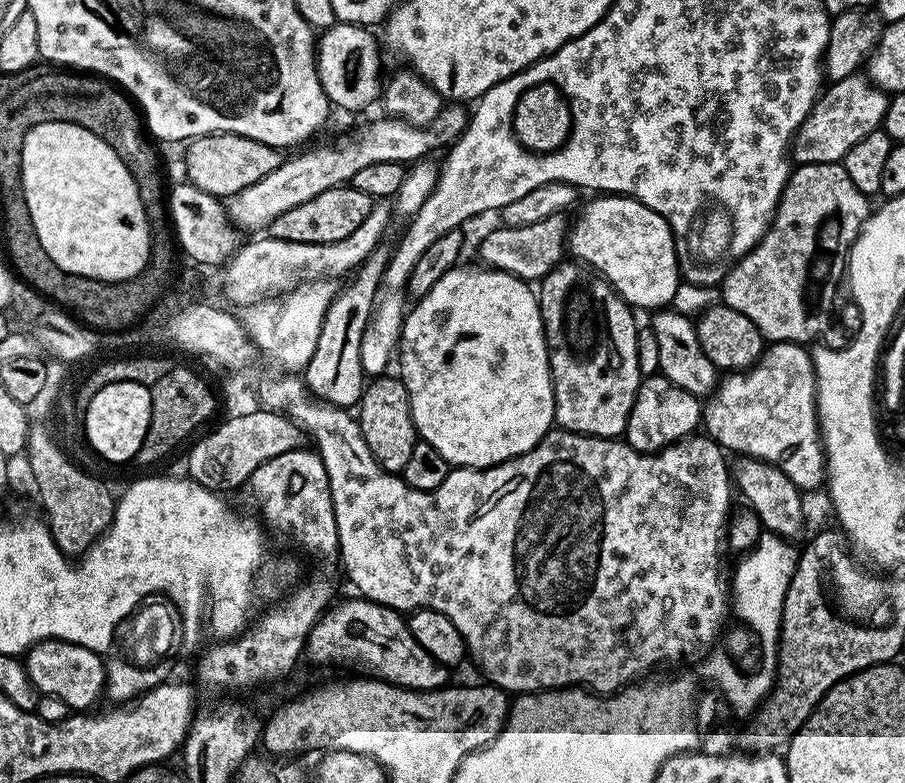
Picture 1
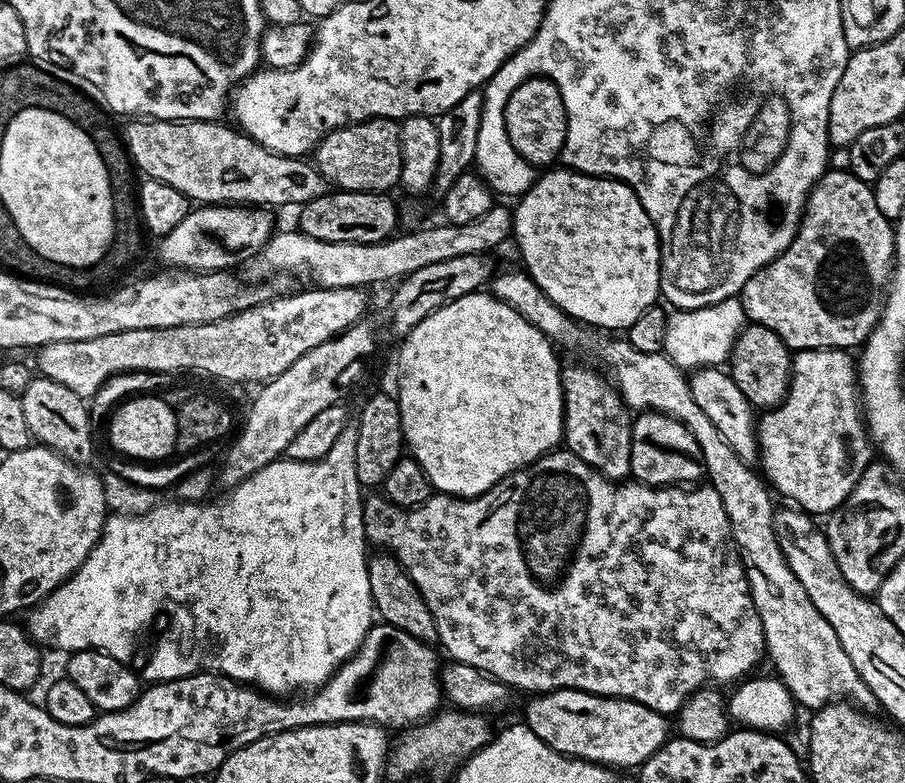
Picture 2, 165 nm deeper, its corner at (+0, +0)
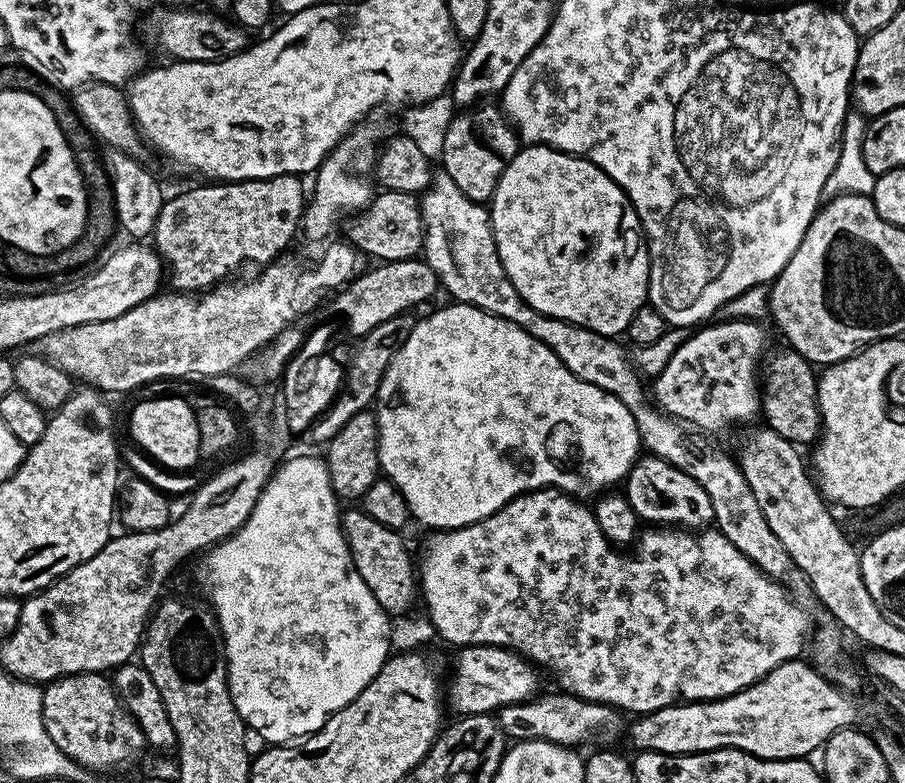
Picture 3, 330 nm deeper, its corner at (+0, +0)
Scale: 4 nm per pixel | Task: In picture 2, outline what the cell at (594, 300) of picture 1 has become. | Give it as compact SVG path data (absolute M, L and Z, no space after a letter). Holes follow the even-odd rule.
M593 368L563 369L560 377L564 391L563 443L567 451L602 473L605 480L624 482L632 476L630 442L634 416L611 379Z

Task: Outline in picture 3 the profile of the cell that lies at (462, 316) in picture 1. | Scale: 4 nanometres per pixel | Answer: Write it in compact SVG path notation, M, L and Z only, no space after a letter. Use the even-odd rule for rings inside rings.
M448 302L445 308L432 312L429 316L420 316L414 330L410 330L410 338L397 348L392 356L390 366L386 366L386 374L380 383L380 389L374 401L376 413L376 435L378 436L378 458L381 473L398 490L402 490L402 498L412 511L412 520L422 523L428 530L447 530L470 526L479 520L485 520L502 506L506 506L516 496L525 492L537 492L540 488L554 488L568 496L577 498L596 498L605 490L612 490L616 484L625 479L633 464L642 452L638 426L634 422L634 414L620 399L590 382L582 382L570 369L538 338L526 334L514 322L501 316L490 314L486 310L474 307L473 304Z

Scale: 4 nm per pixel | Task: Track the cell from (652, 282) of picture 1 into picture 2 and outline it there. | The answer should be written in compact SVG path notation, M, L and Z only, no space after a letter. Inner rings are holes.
M563 166L544 170L533 179L531 186L523 196L515 201L516 208L511 209L512 230L511 235L516 236L516 244L520 247L520 256L524 259L523 271L546 294L551 304L557 304L566 315L584 326L596 328L620 328L627 330L630 322L634 322L651 304L657 303L660 296L660 240L656 237L656 227L646 214L642 202L634 194L630 185L620 180L609 180L606 176L587 176L585 172L573 172L571 168Z

